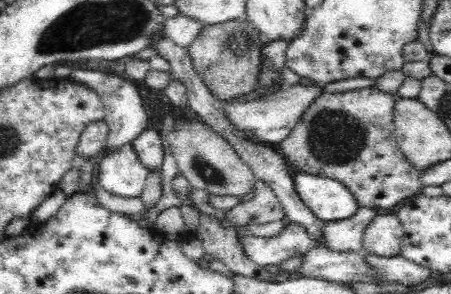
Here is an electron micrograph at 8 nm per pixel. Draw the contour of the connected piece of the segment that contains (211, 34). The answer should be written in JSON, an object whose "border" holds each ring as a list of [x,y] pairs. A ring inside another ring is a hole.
{"border":[[[245,18],[216,25],[203,25],[200,33],[187,47],[193,68],[222,102],[230,97],[243,97],[258,87],[258,67],[263,38]]]}

